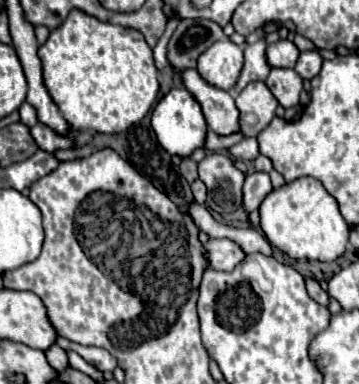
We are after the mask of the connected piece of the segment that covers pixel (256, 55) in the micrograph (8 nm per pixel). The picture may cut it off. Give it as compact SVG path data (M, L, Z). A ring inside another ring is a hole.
M256 41L246 45L244 49L244 67L238 77L238 83L234 85L234 93L240 93L250 81L264 81L270 73L270 65L266 63L266 43Z

